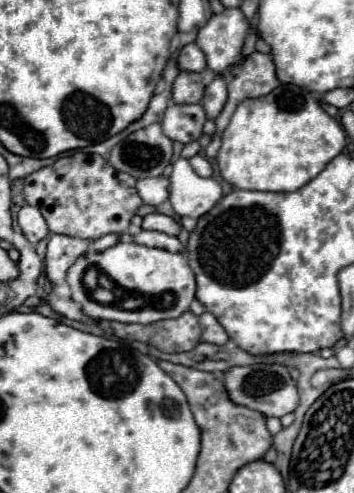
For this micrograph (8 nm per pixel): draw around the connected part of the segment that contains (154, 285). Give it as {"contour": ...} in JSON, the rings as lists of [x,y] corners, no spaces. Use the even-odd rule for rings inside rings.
{"contour":[[[129,239],[119,241],[115,247],[107,249],[105,253],[93,253],[91,249],[81,255],[75,265],[67,273],[67,281],[71,287],[73,301],[81,303],[85,315],[91,319],[109,319],[109,321],[121,321],[121,323],[155,323],[161,319],[173,319],[185,311],[189,311],[191,301],[195,299],[195,275],[187,263],[187,257],[181,253],[171,253],[157,247],[143,247]],[[93,269],[97,279],[95,285],[85,285],[87,271]]]}

